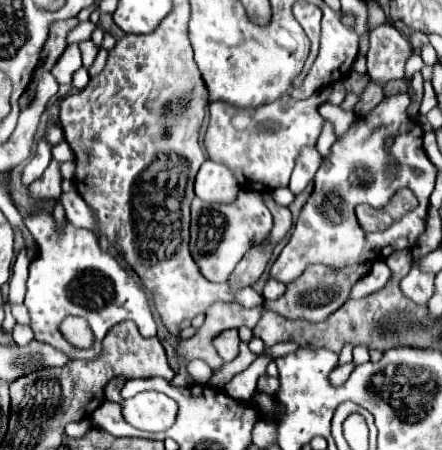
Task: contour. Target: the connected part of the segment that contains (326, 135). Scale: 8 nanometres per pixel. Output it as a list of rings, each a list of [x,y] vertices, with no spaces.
[[[324,120],[324,127],[318,139],[316,147],[323,158],[327,157],[331,146],[336,141],[336,135],[332,124],[328,120]]]

